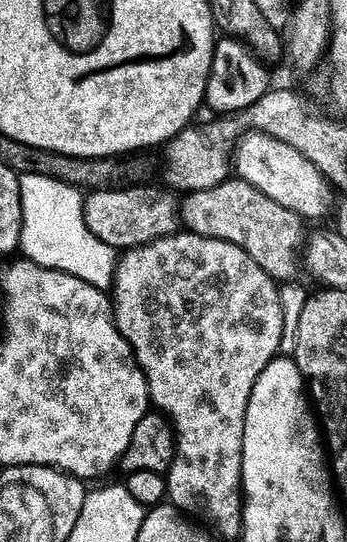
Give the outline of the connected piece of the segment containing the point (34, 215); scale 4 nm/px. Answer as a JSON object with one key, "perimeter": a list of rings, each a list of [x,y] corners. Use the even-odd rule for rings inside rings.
{"perimeter":[[[41,174],[21,175],[19,191],[22,194],[20,250],[23,257],[40,267],[77,276],[100,290],[111,289],[115,283],[118,252],[90,232],[85,220],[83,191]]]}

